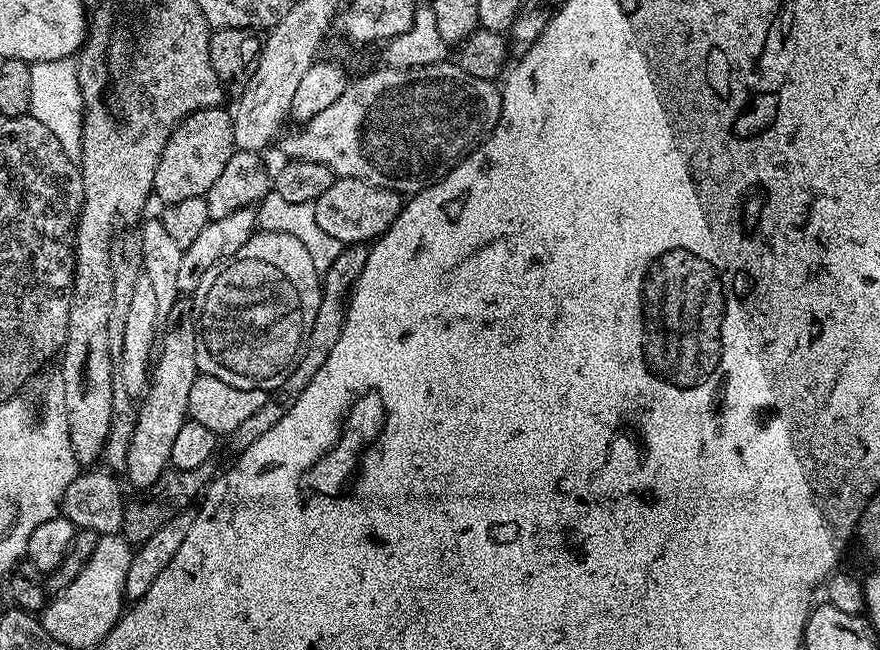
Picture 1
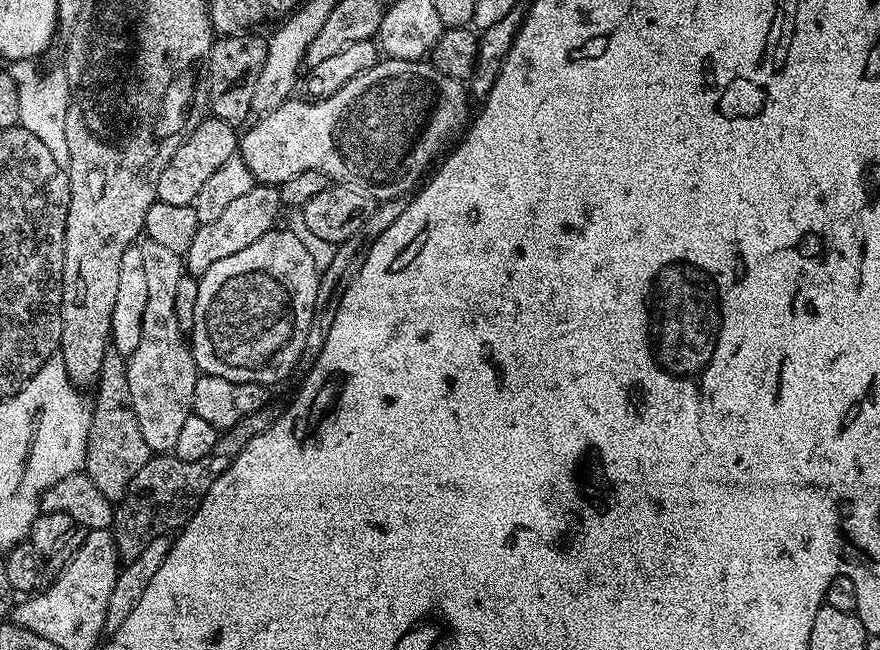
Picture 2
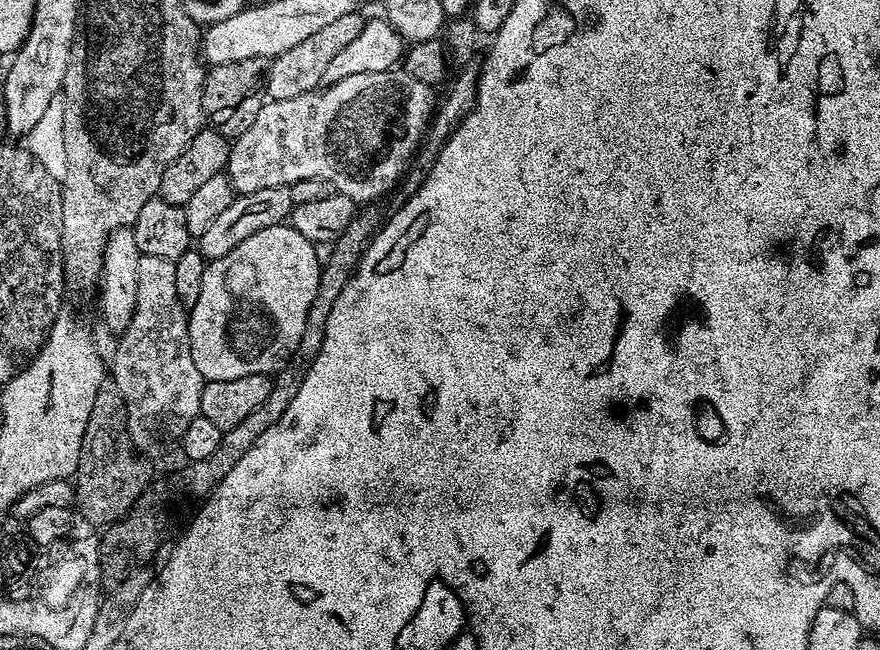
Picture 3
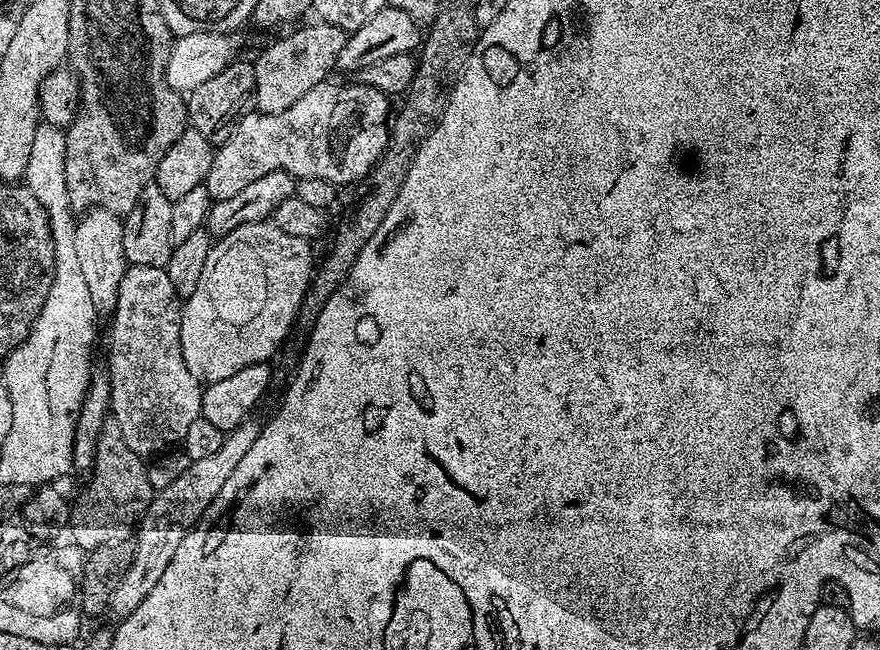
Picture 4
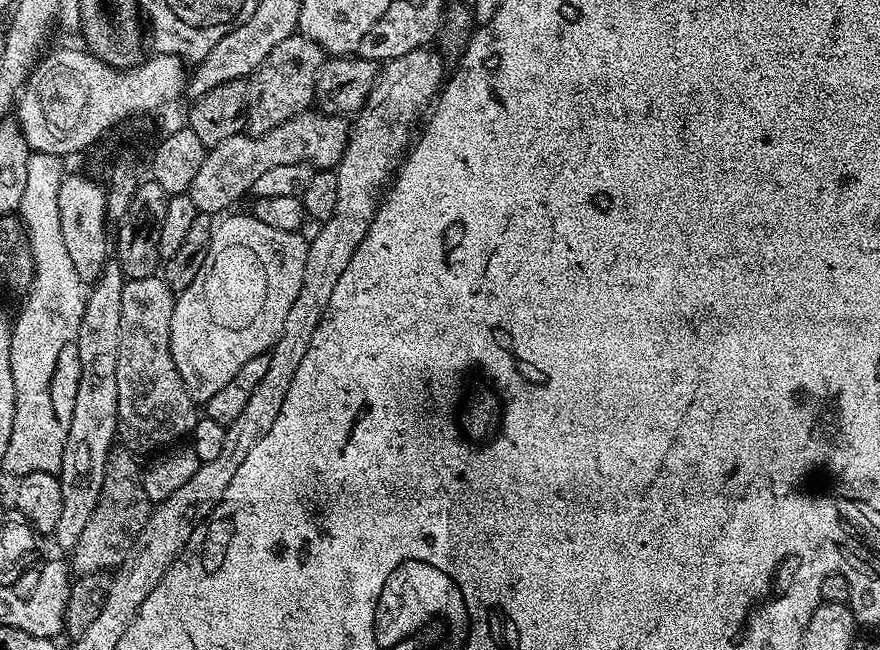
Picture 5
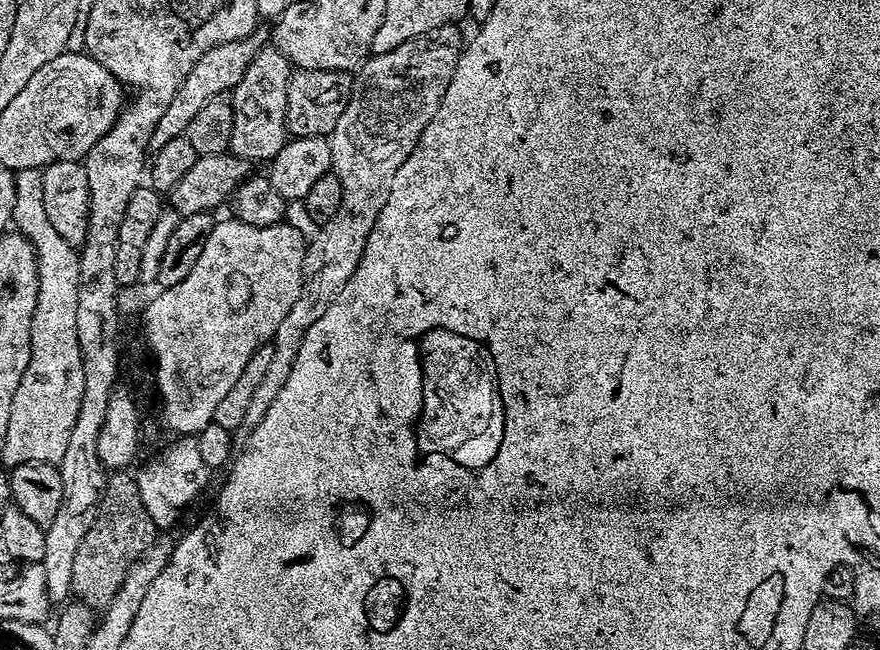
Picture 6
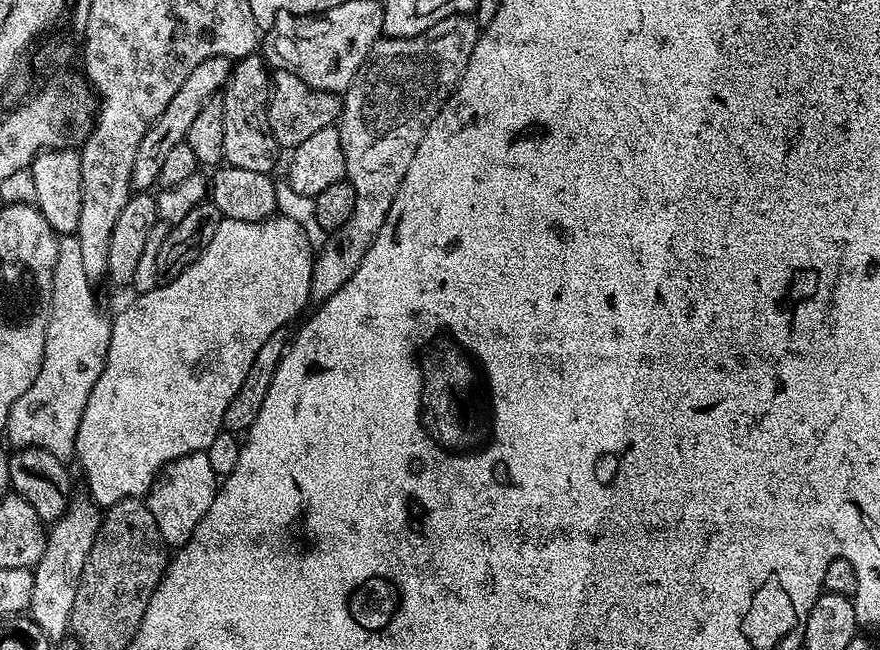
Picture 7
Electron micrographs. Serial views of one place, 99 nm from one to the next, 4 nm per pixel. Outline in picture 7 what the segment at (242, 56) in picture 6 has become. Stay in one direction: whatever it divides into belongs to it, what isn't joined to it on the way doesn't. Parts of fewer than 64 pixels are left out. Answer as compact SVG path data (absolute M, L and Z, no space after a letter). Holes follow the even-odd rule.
M226 56L206 58L206 62L198 62L190 74L186 74L186 82L178 86L174 98L166 105L166 110L154 118L154 122L146 130L142 142L138 142L138 150L134 154L134 170L132 171L132 186L136 192L147 192L157 187L162 174L162 162L174 146L185 143L188 139L190 125L198 115L200 105L210 97L217 95L232 75L233 61Z

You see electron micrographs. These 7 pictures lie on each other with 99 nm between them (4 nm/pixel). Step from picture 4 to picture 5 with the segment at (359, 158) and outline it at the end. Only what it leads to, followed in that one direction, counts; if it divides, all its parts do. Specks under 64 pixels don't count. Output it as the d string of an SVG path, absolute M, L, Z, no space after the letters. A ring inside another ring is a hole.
M305 110L261 136L237 134L207 149L202 167L198 169L194 182L190 182L187 190L197 213L227 213L231 209L228 207L238 203L244 192L252 192L254 182L258 182L260 175L266 174L270 166L306 163L316 170L335 169L348 145L349 129L340 120L343 119L336 114Z

